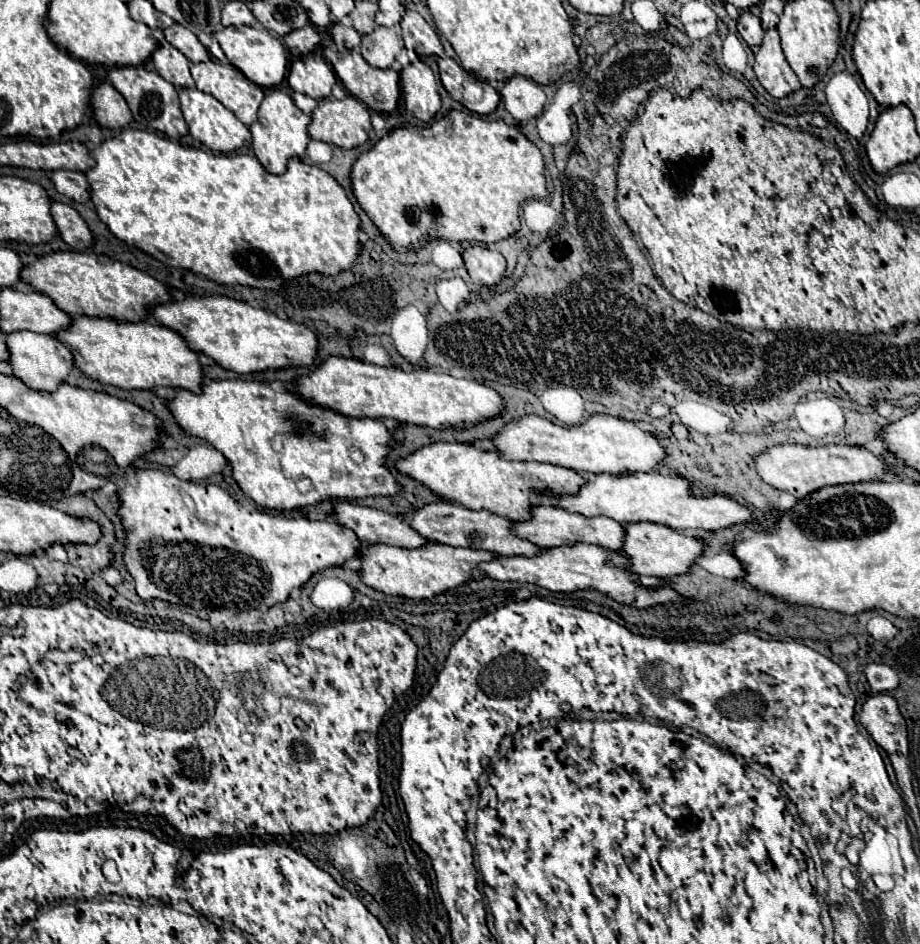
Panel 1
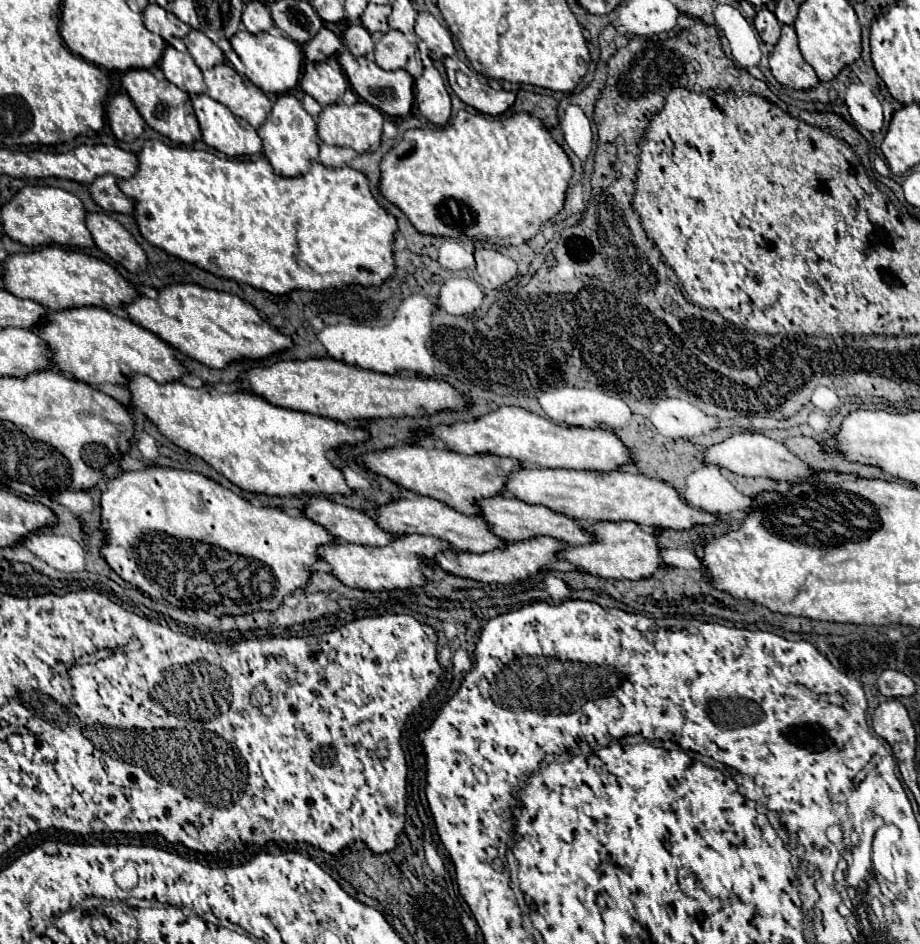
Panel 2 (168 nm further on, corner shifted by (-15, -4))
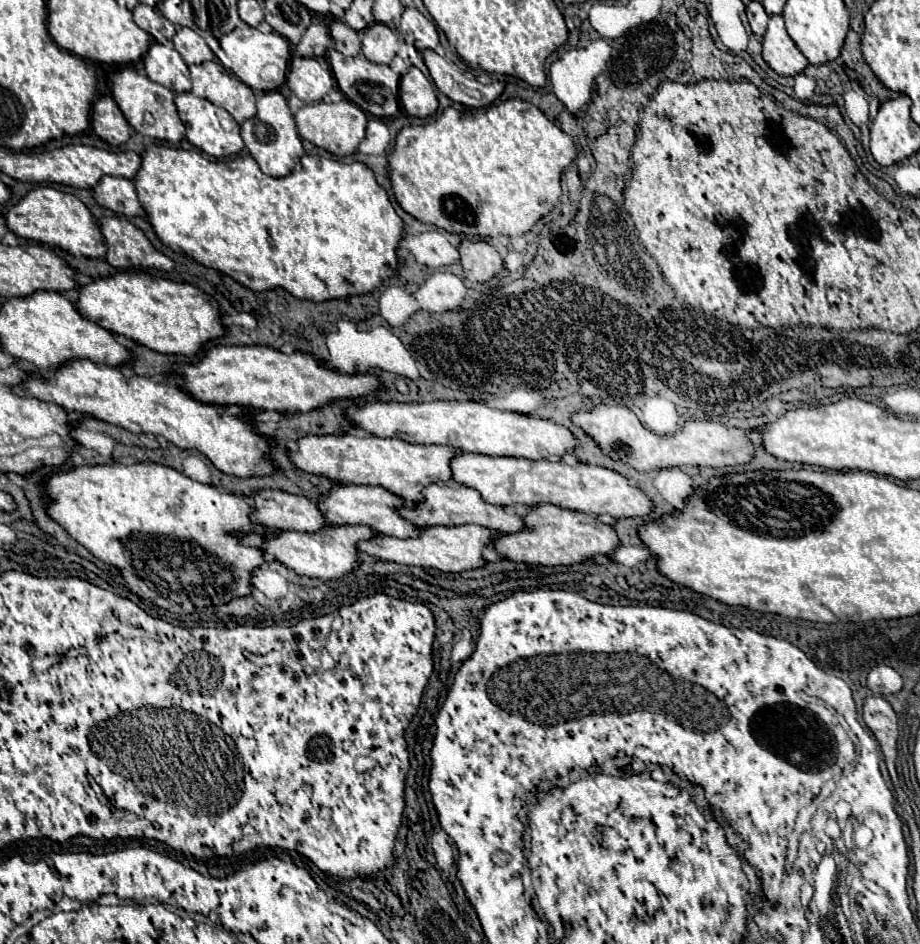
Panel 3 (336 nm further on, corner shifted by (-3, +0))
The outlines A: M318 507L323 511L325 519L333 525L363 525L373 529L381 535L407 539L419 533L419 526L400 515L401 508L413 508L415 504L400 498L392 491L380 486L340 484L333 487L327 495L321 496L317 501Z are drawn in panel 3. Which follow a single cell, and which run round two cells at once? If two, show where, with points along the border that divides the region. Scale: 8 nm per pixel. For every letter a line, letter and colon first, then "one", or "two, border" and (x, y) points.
A: one

